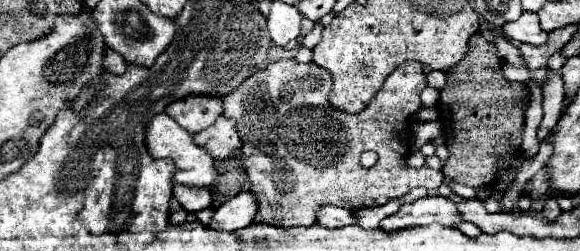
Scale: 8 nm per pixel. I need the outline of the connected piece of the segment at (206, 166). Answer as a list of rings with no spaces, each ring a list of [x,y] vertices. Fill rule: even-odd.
[[[160,113],[158,117],[154,117],[150,121],[150,127],[146,129],[146,145],[152,153],[152,157],[170,157],[176,165],[176,173],[174,173],[174,181],[178,181],[180,185],[190,185],[190,187],[212,187],[218,179],[218,169],[216,169],[216,161],[210,157],[210,153],[206,153],[206,149],[198,147],[192,139],[192,135],[182,129],[172,117],[168,117],[166,113]]]

